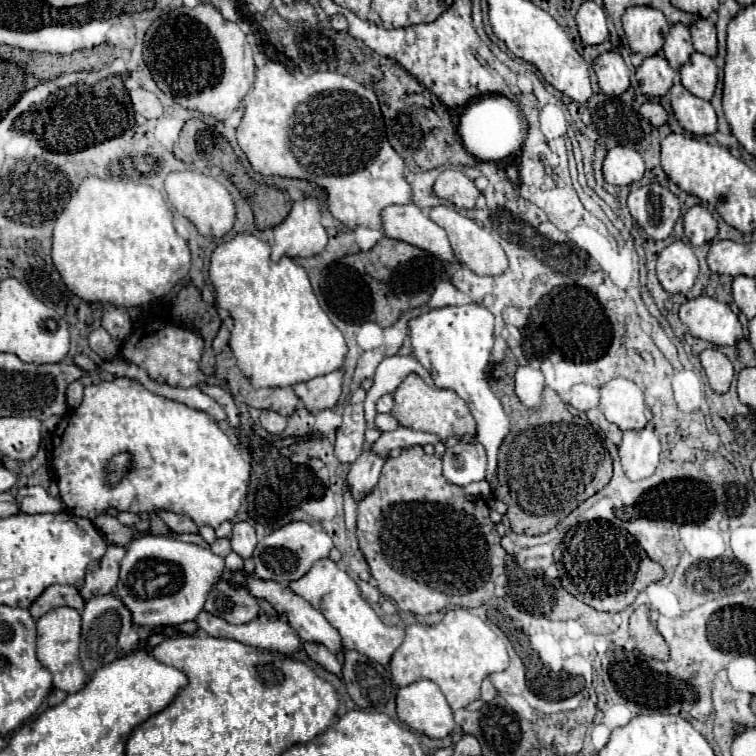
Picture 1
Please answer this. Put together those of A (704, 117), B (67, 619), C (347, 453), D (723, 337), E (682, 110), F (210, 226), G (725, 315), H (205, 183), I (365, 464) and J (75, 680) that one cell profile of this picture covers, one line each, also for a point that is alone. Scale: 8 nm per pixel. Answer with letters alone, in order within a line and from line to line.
A E
B J
C
D G
F H
I

